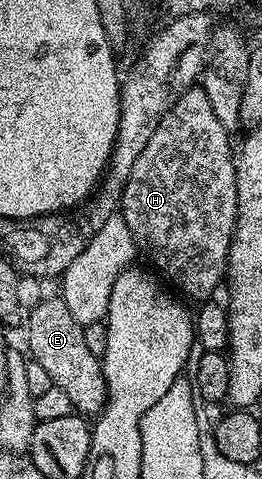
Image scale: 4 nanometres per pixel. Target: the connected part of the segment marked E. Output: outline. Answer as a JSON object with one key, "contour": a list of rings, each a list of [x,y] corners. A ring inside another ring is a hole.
{"contour":[[[54,297],[36,304],[31,311],[29,308],[25,327],[26,343],[30,346],[29,354],[33,362],[44,365],[48,377],[52,377],[54,386],[68,393],[68,401],[72,401],[77,414],[83,417],[97,416],[106,406],[106,382],[102,361],[92,353],[92,349],[88,349],[86,332],[74,320],[72,313],[68,313],[64,301],[60,297]]]}

